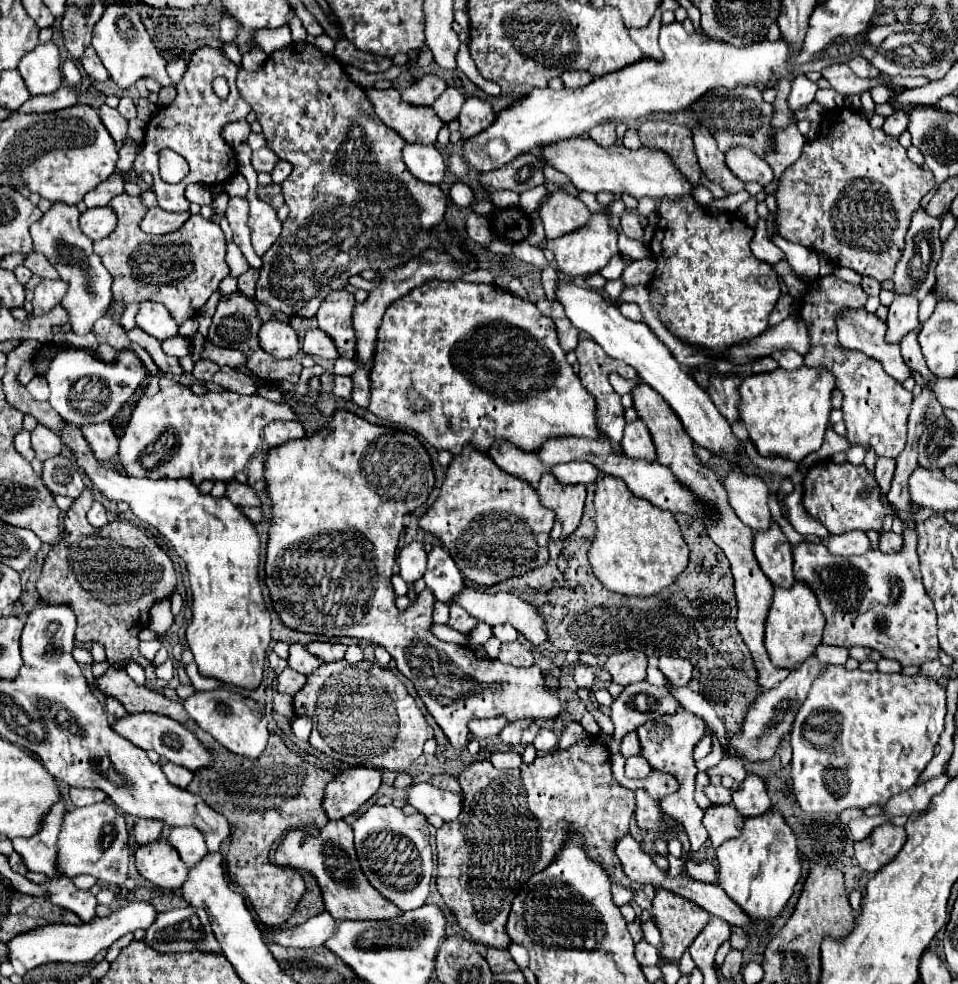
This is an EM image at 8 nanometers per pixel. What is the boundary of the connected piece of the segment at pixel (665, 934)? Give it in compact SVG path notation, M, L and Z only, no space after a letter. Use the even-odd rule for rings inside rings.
M658 888L652 900L652 916L658 922L664 942L660 956L678 962L712 914L680 894Z

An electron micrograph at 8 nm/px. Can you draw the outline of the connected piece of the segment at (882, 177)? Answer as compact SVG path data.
M844 106L844 108L838 108L838 110L830 110L830 112L824 116L822 124L820 124L820 134L818 134L818 138L804 144L802 156L800 156L792 166L788 166L788 168L784 170L784 174L780 176L780 180L778 180L778 188L776 188L776 194L774 194L774 196L776 196L776 204L778 204L778 218L776 218L778 234L780 234L782 238L786 238L788 242L802 244L802 246L806 246L806 248L810 248L810 250L814 250L814 252L826 256L834 266L846 266L846 268L856 270L856 272L862 274L862 276L874 276L876 280L884 282L884 280L892 278L892 274L894 274L894 270L896 270L896 264L898 264L898 260L902 258L902 252L904 252L904 236L906 236L906 232L908 232L908 228L910 228L910 220L912 220L914 212L920 208L920 198L922 198L926 192L930 192L932 188L934 188L934 174L932 174L930 170L924 170L924 168L918 166L918 164L914 164L914 162L906 156L906 148L900 146L898 138L892 138L892 136L888 136L886 132L872 128L870 122L868 122L858 110L854 110L854 108Z

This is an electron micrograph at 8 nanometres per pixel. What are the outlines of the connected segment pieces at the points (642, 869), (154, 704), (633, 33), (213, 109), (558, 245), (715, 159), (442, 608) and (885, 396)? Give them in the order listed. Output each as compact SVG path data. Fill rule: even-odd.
M630 834L618 840L616 856L620 858L622 870L630 880L638 884L650 884L650 868L646 868L646 854L640 854L640 844Z
M108 668L104 676L94 680L100 688L100 692L106 692L108 696L114 696L120 700L126 708L126 712L156 712L174 718L182 726L186 726L192 732L198 732L198 726L184 714L184 706L180 702L174 702L166 698L164 694L158 694L154 690L148 690L146 686L138 686L126 670Z
M660 12L650 20L644 28L630 28L630 38L642 48L646 56L654 56L654 60L662 60L662 52L658 46L658 32L660 32Z
M220 46L198 48L192 54L182 80L176 84L178 94L176 94L174 102L168 106L162 106L148 122L146 136L144 136L144 148L140 150L140 154L134 160L134 172L136 174L150 172L154 176L154 194L156 194L158 206L162 210L188 212L190 202L184 196L184 190L188 184L196 182L202 186L216 186L216 184L224 184L226 180L230 180L232 176L238 174L238 162L236 162L234 150L222 136L222 130L226 124L246 120L246 114L252 110L250 104L246 104L246 100L238 94L238 88L236 88L238 70L240 68L230 58L226 58L226 54L222 52ZM216 76L224 76L230 84L230 94L226 100L220 100L212 90L212 80ZM162 148L170 148L170 150L178 152L190 164L190 172L182 182L166 184L160 178L158 152Z
M618 198L614 202L608 204L608 212L610 214L604 214L604 212L596 212L592 214L592 218L588 220L586 226L570 232L570 234L564 234L560 238L546 238L543 224L538 216L532 218L533 228L530 235L526 238L526 241L533 246L539 245L545 241L546 246L554 252L556 256L556 264L558 264L558 270L568 274L568 276L588 276L588 274L594 274L594 272L600 272L608 260L618 254L618 228L610 226L610 216L622 216L624 214L624 202Z
M706 126L692 128L692 134L694 134L694 150L698 156L698 164L702 172L708 176L708 180L720 184L726 190L726 194L736 194L744 190L744 182L730 172L730 168L724 162L724 152L718 150L716 140L706 130Z
M436 602L434 604L434 624L448 624L448 604L446 602Z
M832 274L822 276L816 282L820 282L820 288L812 288L812 294L806 296L806 304L800 304L800 320L806 324L808 336L810 336L810 352L804 356L804 364L814 368L824 366L824 368L830 368L830 372L834 372L836 388L844 394L842 412L844 412L848 442L870 444L870 448L874 448L878 456L896 458L906 446L906 422L908 422L910 404L914 396L898 380L886 374L878 360L866 356L864 352L842 348L838 344L836 328L832 320L832 314L838 308L862 308L868 300L868 294L862 290L860 284L838 280ZM826 290L834 294L834 302L828 304L826 308L820 308L818 300L822 298L824 302Z

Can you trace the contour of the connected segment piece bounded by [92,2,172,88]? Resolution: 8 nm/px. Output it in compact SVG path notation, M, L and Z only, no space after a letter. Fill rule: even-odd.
M110 4L102 18L96 22L94 26L94 36L92 36L92 46L98 52L102 64L106 66L106 70L110 72L110 78L120 86L120 88L128 88L132 86L138 78L142 76L152 76L154 80L158 80L162 86L170 86L170 78L164 70L166 60L162 58L162 54L158 52L158 48L154 46L154 42L150 40L138 12L134 12L128 4ZM122 18L126 18L126 22L122 24Z

